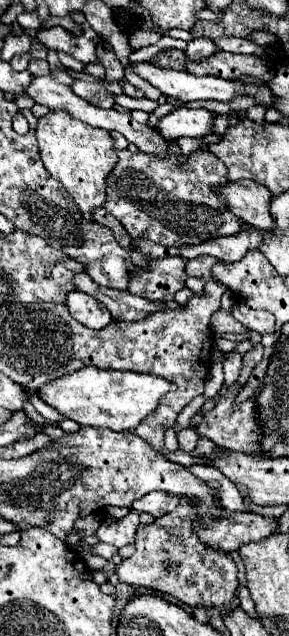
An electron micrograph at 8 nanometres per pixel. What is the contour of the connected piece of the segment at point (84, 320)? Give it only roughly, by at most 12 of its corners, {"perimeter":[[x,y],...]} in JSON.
{"perimeter":[[82,291],[68,293],[70,315],[88,329],[112,321],[106,305]]}

